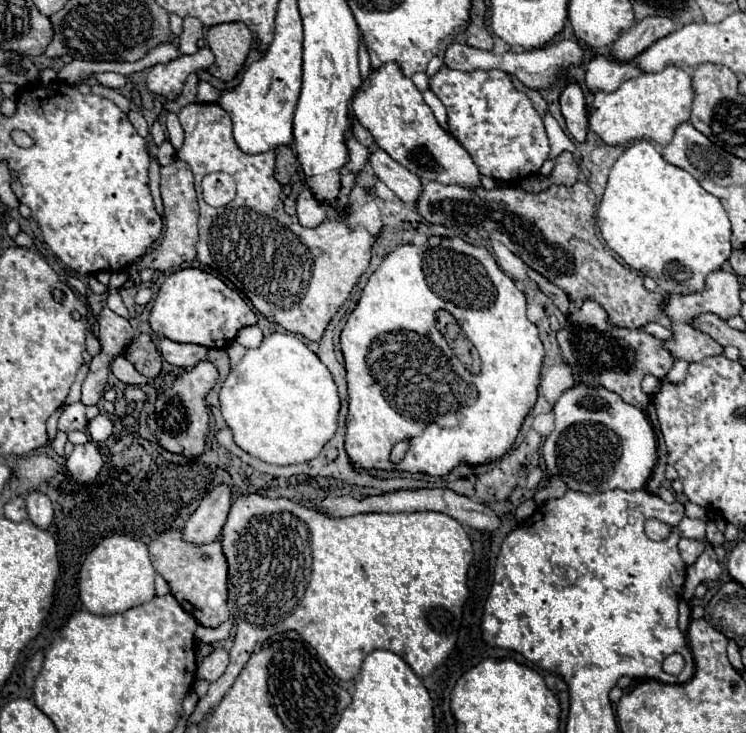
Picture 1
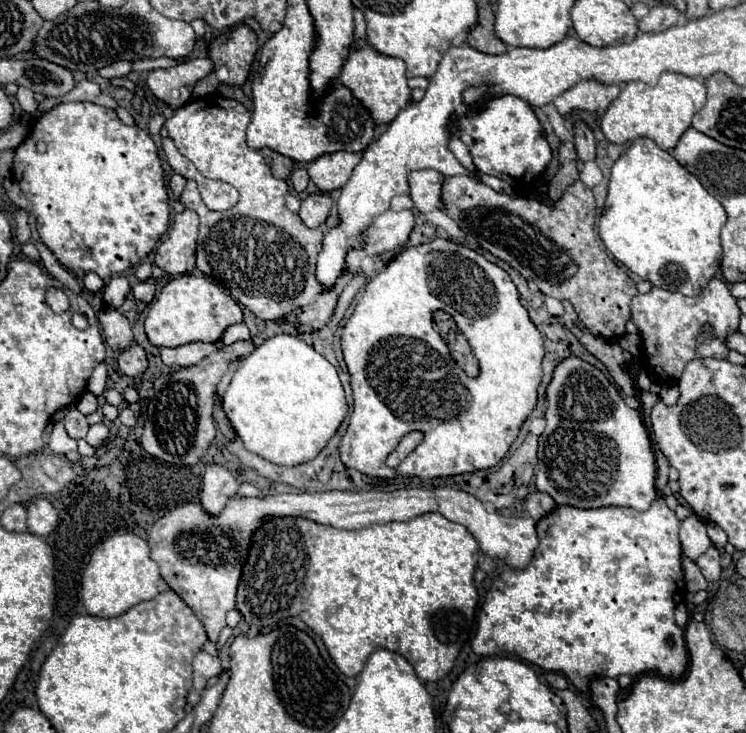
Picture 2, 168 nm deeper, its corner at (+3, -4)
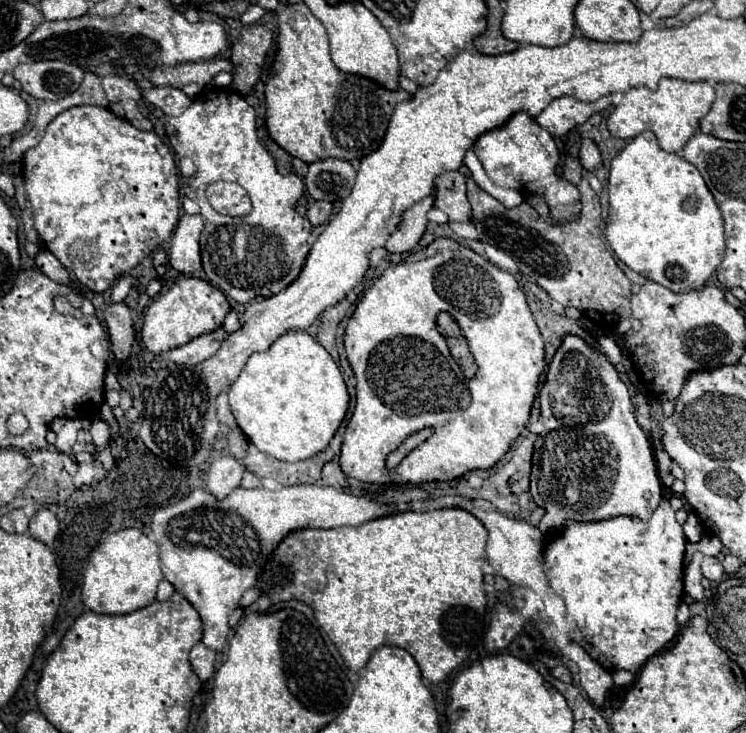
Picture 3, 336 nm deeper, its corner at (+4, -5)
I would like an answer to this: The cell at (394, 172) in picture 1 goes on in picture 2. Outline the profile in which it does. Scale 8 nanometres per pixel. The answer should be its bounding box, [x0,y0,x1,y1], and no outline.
[409,169,443,213]

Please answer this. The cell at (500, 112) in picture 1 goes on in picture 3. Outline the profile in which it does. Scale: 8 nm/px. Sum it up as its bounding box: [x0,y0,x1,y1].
[472,110,578,206]

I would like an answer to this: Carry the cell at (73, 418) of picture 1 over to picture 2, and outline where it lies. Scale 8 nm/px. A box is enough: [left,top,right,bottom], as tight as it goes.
[63,407,89,439]

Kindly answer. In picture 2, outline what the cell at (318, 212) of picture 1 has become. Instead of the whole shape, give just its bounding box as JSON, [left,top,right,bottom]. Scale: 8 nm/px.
[299,193,331,229]

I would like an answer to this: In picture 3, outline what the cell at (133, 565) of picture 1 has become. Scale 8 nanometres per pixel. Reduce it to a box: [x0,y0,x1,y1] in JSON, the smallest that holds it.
[82,528,162,614]

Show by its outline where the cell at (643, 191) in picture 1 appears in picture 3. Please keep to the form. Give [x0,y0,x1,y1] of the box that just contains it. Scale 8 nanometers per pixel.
[606,130,726,292]

